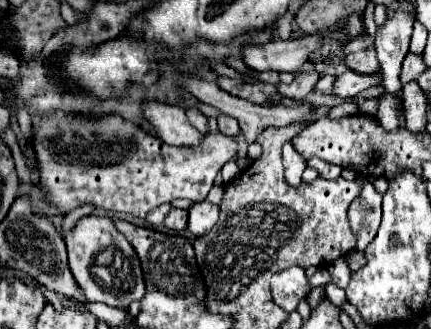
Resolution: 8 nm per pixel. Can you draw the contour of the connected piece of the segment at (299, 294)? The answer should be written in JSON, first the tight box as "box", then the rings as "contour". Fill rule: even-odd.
{"box":[270,267,308,311],"contour":[[[288,267],[278,271],[270,279],[270,293],[278,307],[284,311],[296,311],[300,299],[308,293],[308,277],[302,267]]]}

